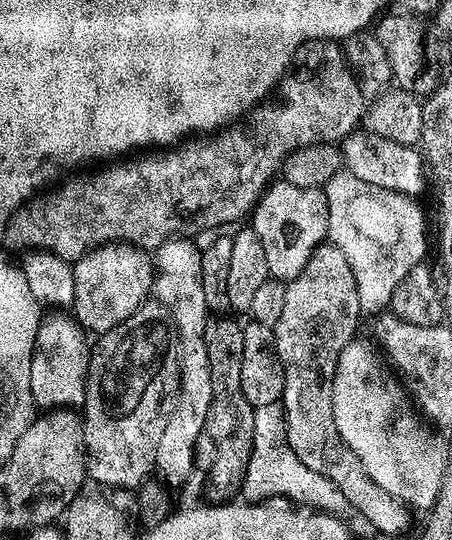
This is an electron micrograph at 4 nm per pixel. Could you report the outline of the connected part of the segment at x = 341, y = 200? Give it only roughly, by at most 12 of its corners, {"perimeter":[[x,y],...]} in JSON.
{"perimeter":[[347,170],[324,186],[327,239],[361,313],[381,313],[425,259],[411,197]]}

